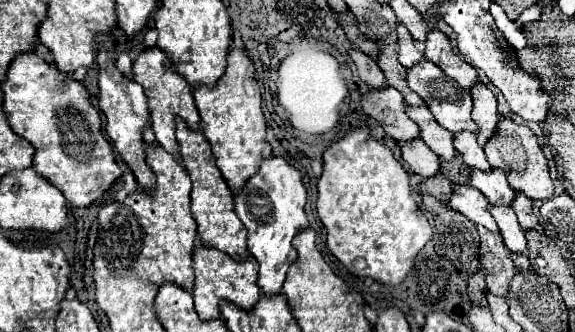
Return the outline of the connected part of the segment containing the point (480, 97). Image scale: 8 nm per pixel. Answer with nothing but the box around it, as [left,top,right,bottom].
[470,83,498,145]

